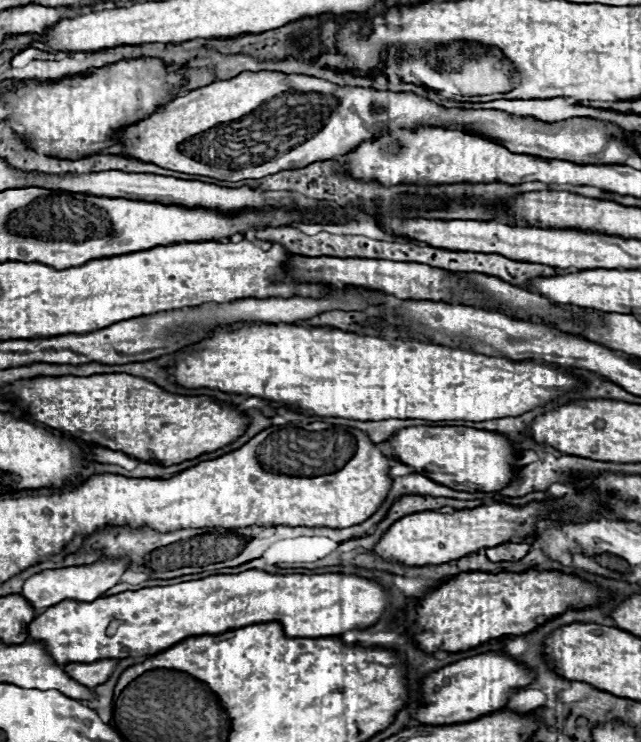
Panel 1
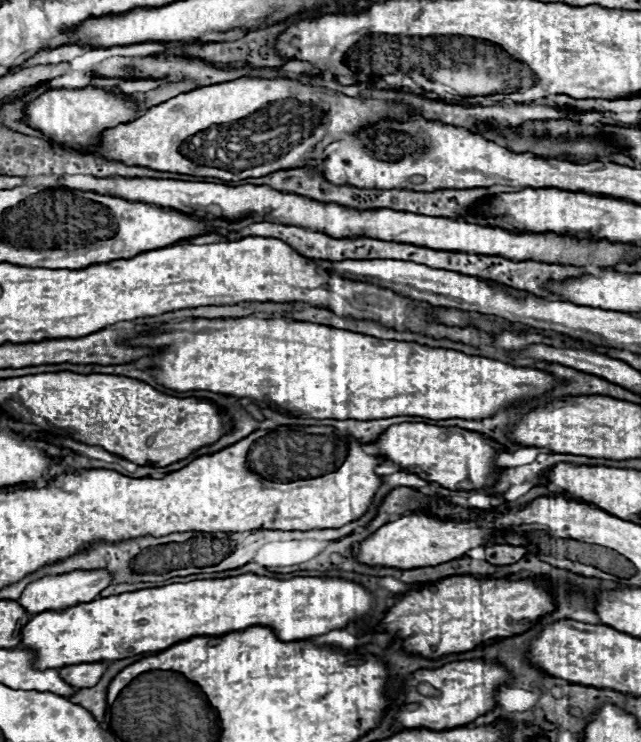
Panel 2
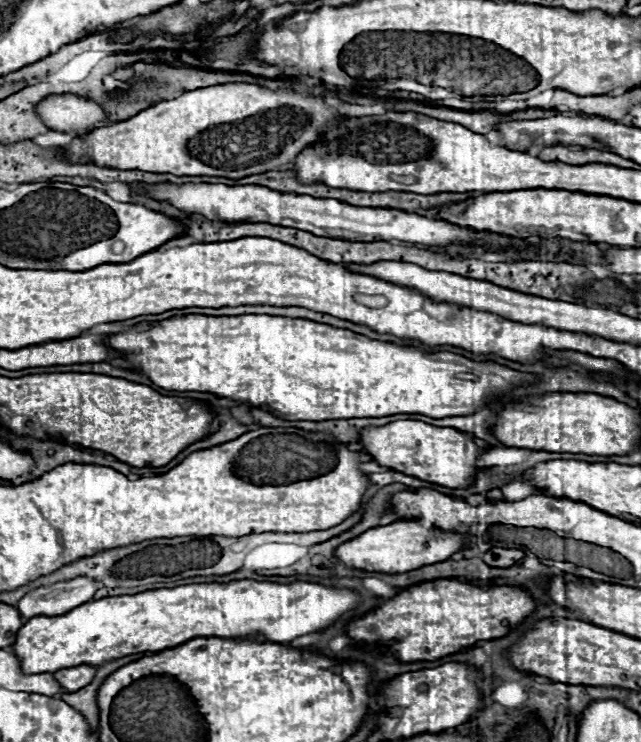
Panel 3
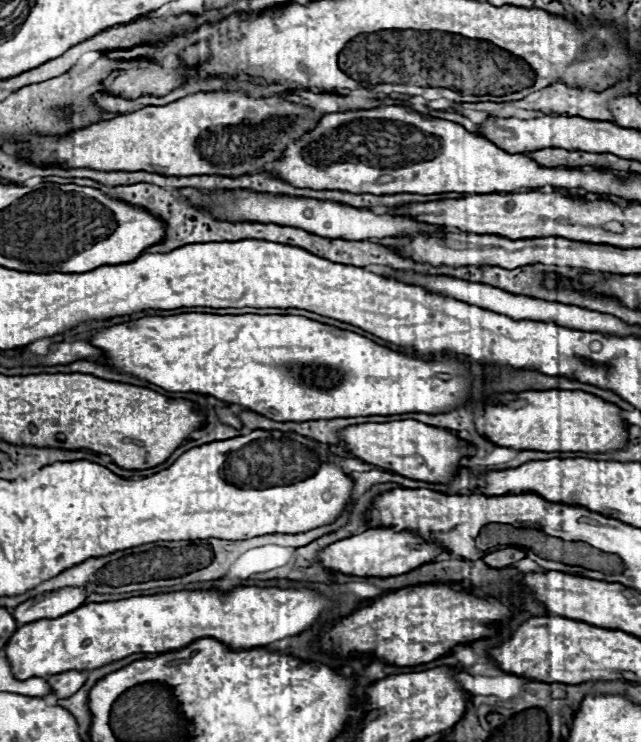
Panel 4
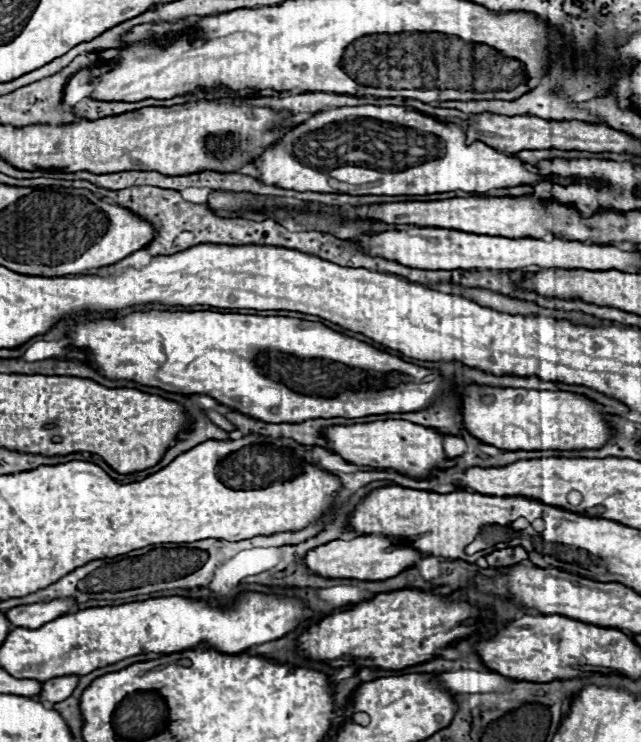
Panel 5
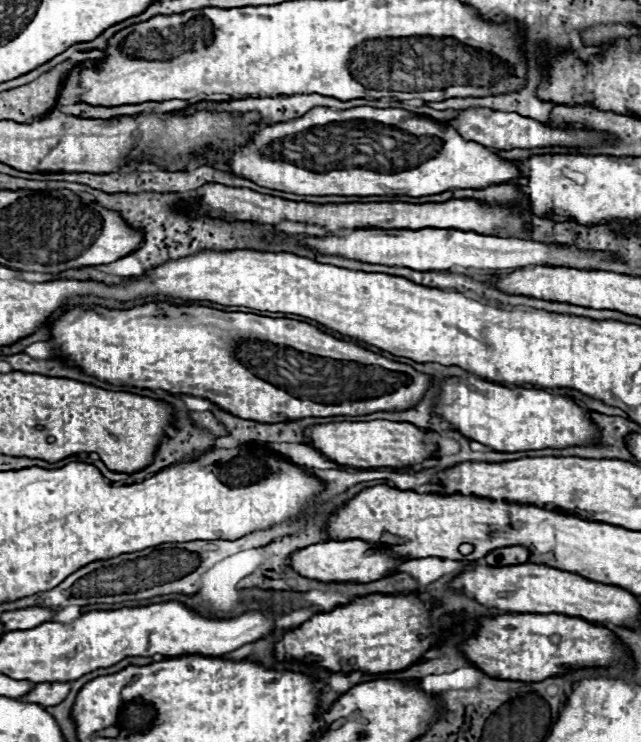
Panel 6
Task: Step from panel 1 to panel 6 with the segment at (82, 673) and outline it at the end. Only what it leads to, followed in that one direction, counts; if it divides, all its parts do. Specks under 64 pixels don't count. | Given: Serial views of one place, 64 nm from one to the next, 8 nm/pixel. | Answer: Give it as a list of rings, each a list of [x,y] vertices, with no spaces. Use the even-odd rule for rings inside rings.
[[[40,682],[34,686],[32,692],[28,692],[22,698],[26,698],[26,702],[42,702],[42,706],[56,706],[68,696],[68,692],[70,692],[70,682]]]

